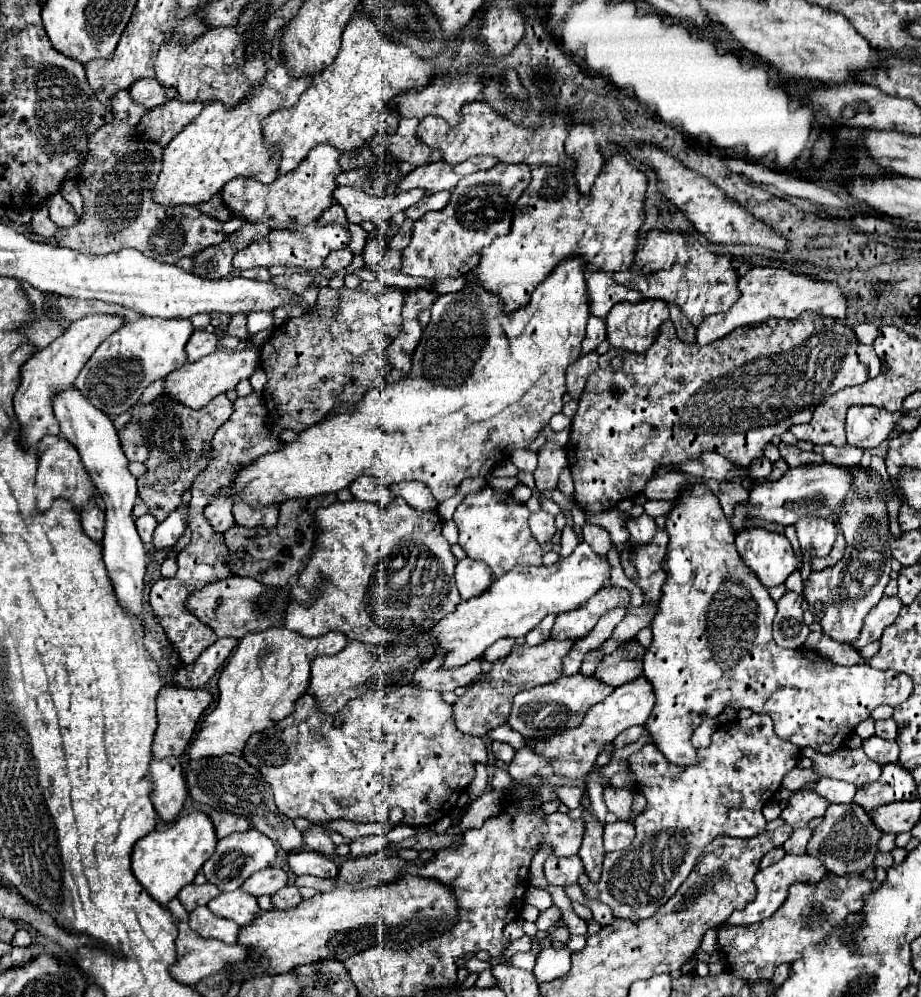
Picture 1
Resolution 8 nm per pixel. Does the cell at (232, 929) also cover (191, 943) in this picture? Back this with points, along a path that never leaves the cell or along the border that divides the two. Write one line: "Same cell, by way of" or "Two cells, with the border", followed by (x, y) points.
Two cells, with the border (189, 913), (190, 928), (194, 930), (196, 934), (199, 934), (202, 938), (216, 939), (220, 942), (225, 942), (226, 944), (237, 943)

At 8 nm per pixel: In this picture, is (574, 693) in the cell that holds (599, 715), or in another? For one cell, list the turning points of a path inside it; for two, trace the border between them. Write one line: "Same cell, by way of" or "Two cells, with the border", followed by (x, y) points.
Two cells, with the border (529, 741), (546, 739), (550, 736), (561, 734), (566, 730), (577, 728), (585, 720), (590, 708), (609, 698), (614, 693), (615, 687)

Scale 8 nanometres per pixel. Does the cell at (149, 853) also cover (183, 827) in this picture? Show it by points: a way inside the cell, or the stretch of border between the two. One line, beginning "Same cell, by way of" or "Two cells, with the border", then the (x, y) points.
Same cell, by way of (190, 844)

